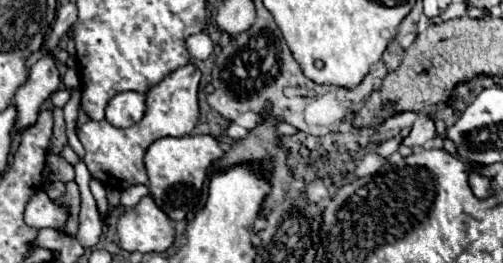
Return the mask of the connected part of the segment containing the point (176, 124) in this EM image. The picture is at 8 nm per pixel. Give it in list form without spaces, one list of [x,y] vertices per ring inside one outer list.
[[[195,64],[181,66],[173,70],[159,86],[153,86],[145,94],[145,116],[141,122],[129,128],[115,128],[107,120],[87,120],[77,128],[77,136],[85,148],[85,164],[95,180],[109,188],[129,188],[133,184],[147,184],[147,172],[143,166],[143,154],[151,142],[165,138],[165,136],[187,136],[193,132],[199,106],[197,106],[197,88],[199,88],[201,72]]]

